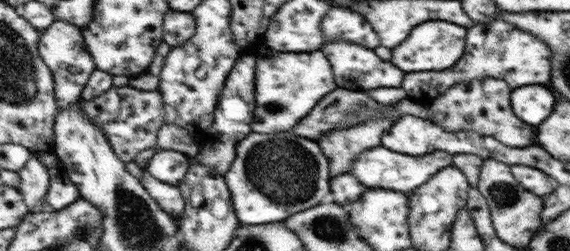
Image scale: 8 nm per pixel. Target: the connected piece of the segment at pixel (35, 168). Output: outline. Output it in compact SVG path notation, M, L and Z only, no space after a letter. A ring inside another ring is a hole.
M33 155L17 173L20 175L20 186L17 190L24 196L29 211L43 209L46 200L44 196L50 183L47 167L40 162L38 155Z

